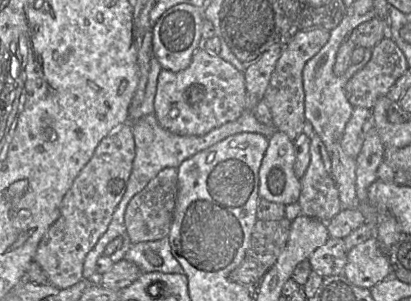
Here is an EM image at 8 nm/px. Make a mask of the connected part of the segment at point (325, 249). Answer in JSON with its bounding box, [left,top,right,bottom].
[308,237,346,277]

